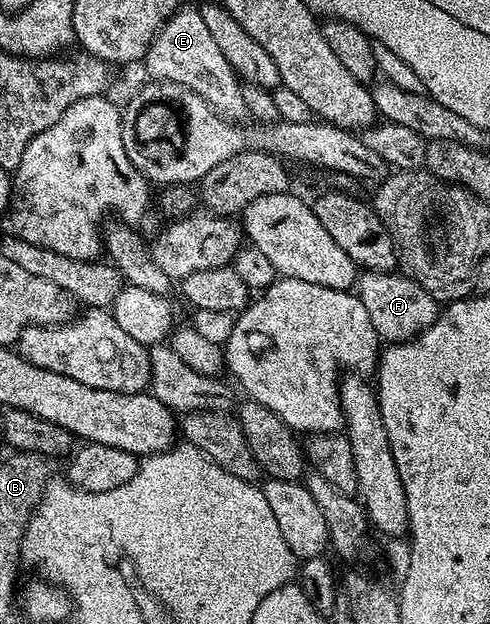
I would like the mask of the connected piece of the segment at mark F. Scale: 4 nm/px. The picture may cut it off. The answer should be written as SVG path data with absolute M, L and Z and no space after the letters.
M395 270L360 271L357 276L357 295L365 306L365 311L369 313L373 330L377 330L380 341L387 344L400 344L415 339L439 317L441 311L440 301L435 300L429 290Z

